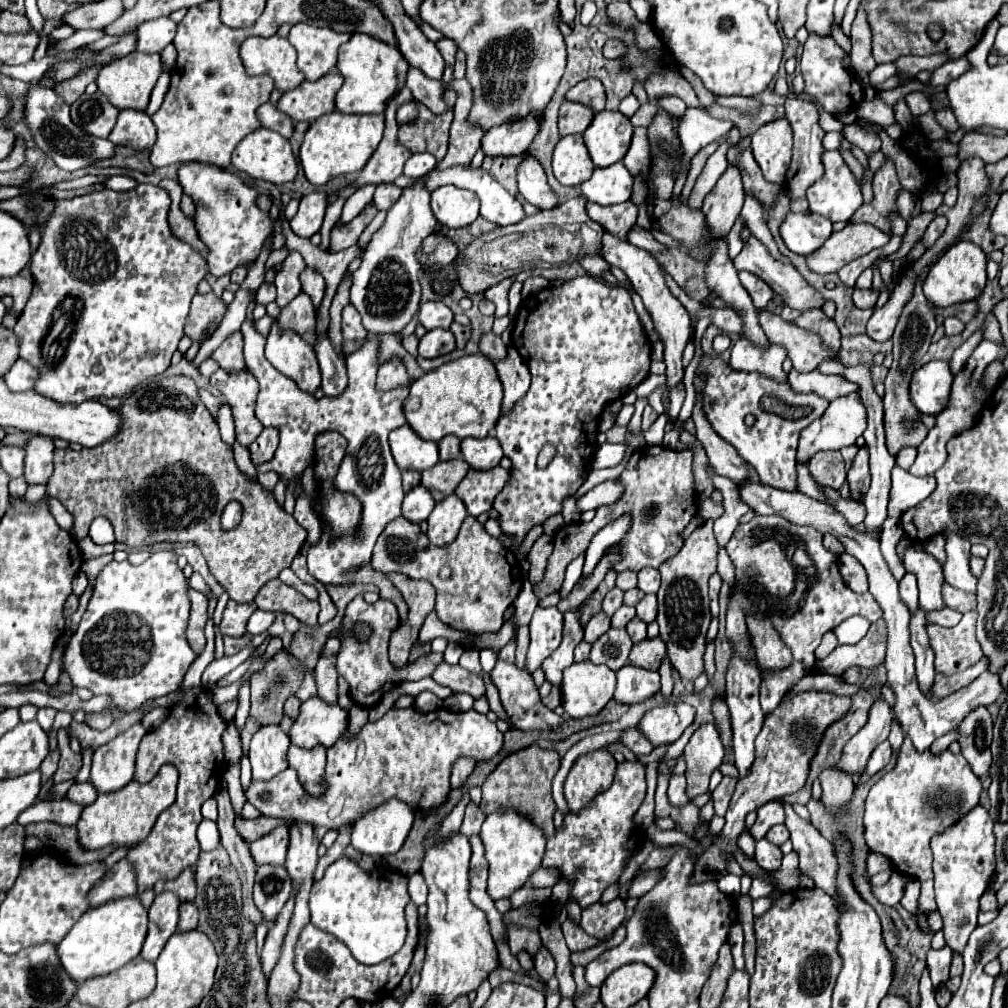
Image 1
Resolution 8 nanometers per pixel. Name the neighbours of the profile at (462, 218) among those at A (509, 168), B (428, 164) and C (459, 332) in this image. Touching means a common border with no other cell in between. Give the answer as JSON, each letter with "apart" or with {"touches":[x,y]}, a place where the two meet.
{"A":"apart","B":"apart","C":"apart"}

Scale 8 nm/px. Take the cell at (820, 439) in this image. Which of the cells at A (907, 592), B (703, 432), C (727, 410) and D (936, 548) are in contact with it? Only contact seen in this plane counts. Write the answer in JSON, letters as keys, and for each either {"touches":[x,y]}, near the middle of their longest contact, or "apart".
{"A":"apart","B":"apart","C":{"touches":[803,429]},"D":"apart"}

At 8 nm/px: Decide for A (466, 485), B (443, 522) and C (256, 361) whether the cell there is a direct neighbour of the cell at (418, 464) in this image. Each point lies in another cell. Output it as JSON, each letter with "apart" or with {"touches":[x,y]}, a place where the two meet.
{"A":"apart","B":"apart","C":{"touches":[390,447]}}

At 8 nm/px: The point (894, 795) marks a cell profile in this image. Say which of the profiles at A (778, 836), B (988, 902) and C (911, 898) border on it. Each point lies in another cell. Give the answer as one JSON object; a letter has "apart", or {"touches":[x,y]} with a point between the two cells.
{"A":"apart","B":"apart","C":{"touches":[918,892]}}

